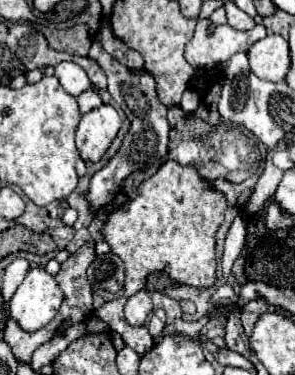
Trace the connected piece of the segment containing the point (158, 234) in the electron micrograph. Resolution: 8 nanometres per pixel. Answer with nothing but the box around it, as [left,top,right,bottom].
[95,159,225,355]

